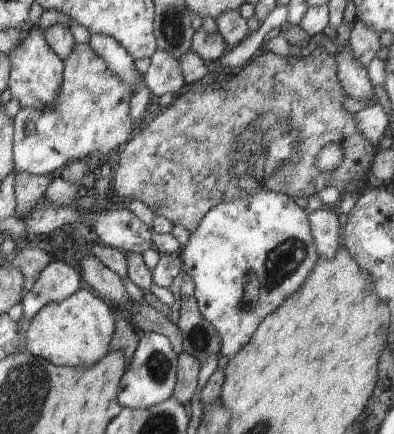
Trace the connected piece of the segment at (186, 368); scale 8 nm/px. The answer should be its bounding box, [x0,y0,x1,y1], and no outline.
[172,352,201,406]

